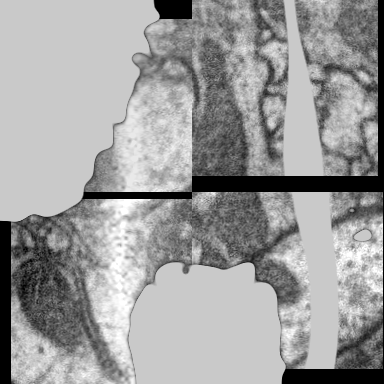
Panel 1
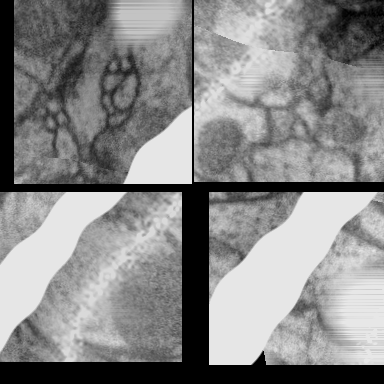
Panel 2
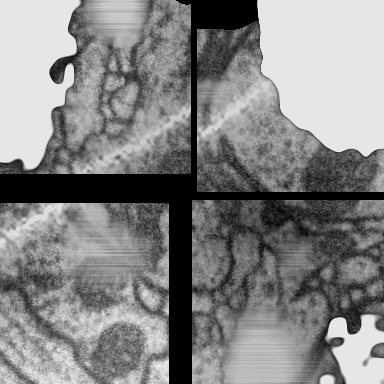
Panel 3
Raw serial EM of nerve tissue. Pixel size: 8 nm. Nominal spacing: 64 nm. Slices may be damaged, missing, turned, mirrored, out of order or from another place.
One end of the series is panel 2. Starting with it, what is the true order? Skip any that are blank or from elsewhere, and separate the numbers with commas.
2, 3, 1

